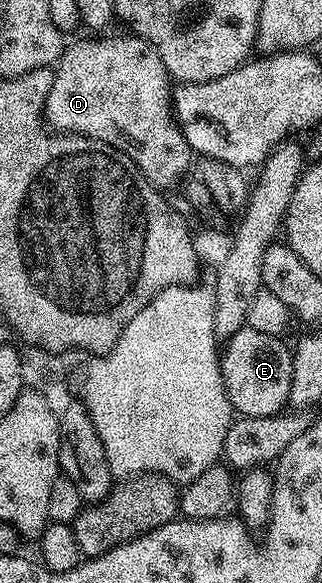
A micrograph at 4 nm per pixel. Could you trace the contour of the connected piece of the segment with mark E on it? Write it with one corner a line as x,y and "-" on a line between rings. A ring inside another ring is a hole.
245,325
235,336
224,339
220,351
221,375
229,402
238,415
275,416
289,406
291,392
291,364
293,350
281,343
275,334
255,332
255,328

